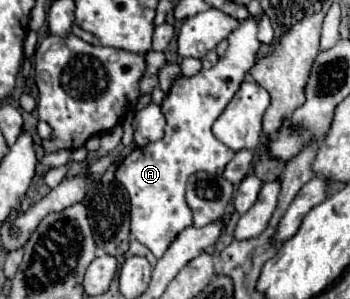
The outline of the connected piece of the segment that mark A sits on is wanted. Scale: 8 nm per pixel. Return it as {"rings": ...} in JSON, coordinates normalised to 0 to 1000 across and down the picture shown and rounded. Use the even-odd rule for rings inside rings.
{"rings":[[[717,57],[683,70],[683,97],[666,104],[649,137],[654,164],[614,224],[591,237],[580,231],[551,258],[500,258],[477,324],[460,344],[460,371],[471,385],[471,452],[443,478],[380,498],[329,572],[329,599],[369,645],[374,786],[426,826],[443,860],[460,860],[506,779],[551,746],[546,699],[529,672],[534,599],[569,572],[631,585],[643,552],[671,518],[666,498],[637,485],[609,452],[603,425],[706,264],[711,231],[729,217],[729,177],[746,151],[734,130],[734,77]]]}

